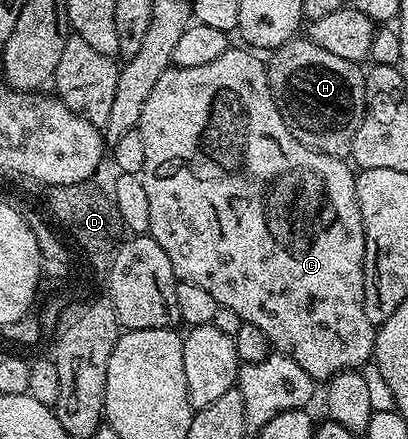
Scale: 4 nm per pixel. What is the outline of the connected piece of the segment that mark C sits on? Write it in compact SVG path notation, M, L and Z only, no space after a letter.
M233 45L223 53L223 57L215 57L215 61L207 65L170 65L163 77L155 81L143 105L143 117L139 117L136 125L136 130L143 137L143 169L140 176L143 189L147 189L148 234L161 246L163 253L167 253L167 261L171 261L173 272L180 282L207 289L207 293L215 297L218 307L230 307L234 313L239 313L242 323L259 325L259 329L267 333L270 344L280 354L291 357L291 361L295 361L303 373L307 373L314 381L328 381L341 371L364 367L373 357L375 325L367 321L367 312L363 309L365 230L357 200L357 177L354 168L344 158L313 151L291 137L291 129L287 129L271 93L266 64L262 60L260 63L253 55L256 54L252 50Z

